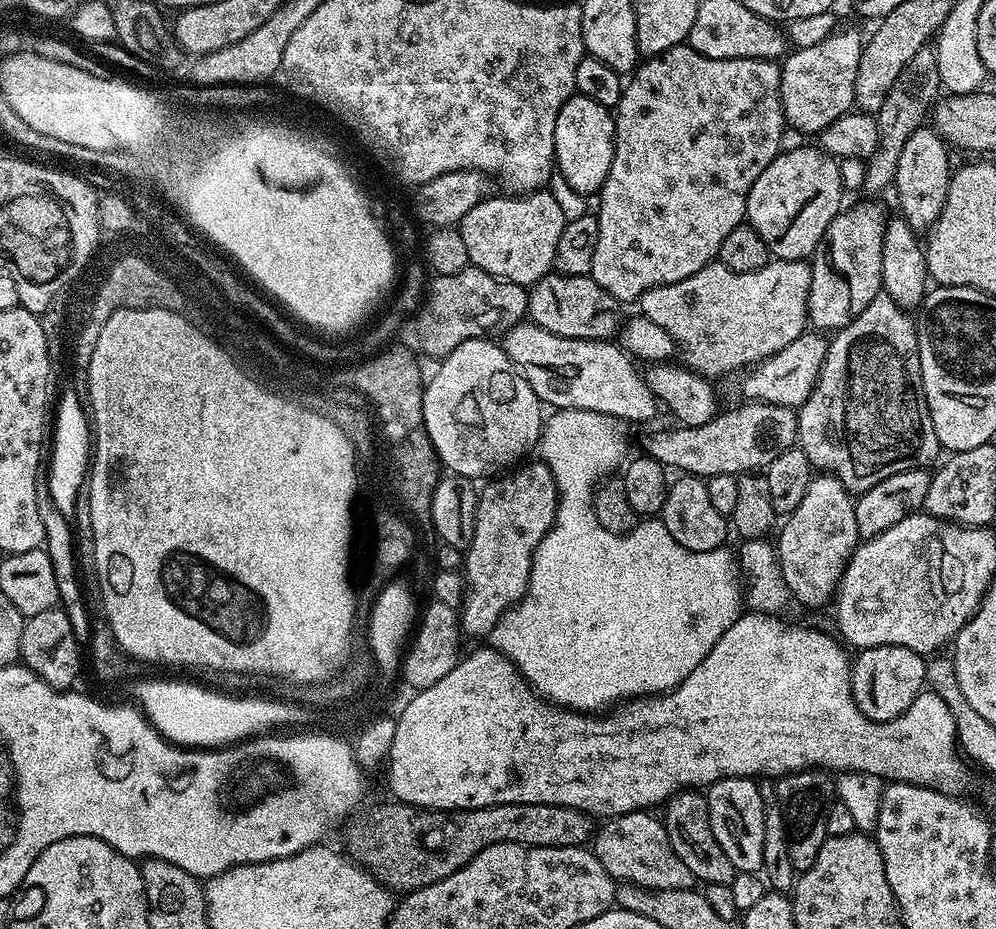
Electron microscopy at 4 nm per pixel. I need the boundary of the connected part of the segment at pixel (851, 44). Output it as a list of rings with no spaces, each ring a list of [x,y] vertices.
[[[854,29],[837,30],[818,46],[789,51],[781,69],[781,100],[784,119],[800,132],[818,134],[830,122],[853,111],[856,102],[856,71],[862,51],[862,36]]]

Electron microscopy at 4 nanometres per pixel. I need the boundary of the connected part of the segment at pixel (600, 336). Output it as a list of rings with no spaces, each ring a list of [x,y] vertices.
[[[551,272],[537,281],[528,294],[529,319],[559,337],[579,340],[609,340],[619,333],[622,304],[597,284],[591,276]]]

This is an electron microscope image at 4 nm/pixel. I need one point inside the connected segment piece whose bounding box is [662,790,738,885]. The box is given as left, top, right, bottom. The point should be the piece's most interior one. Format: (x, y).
(687, 820)

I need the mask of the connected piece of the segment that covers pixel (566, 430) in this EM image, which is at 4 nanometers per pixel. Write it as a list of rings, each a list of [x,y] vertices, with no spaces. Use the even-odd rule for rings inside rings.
[[[562,408],[551,414],[553,416],[547,417],[542,429],[542,439],[538,445],[538,452],[544,455],[541,456],[543,463],[547,464],[554,474],[556,489],[560,495],[560,501],[556,507],[556,523],[542,538],[542,542],[536,547],[536,552],[532,556],[532,573],[528,583],[528,593],[516,607],[509,608],[504,613],[500,623],[496,625],[496,629],[491,632],[490,640],[499,651],[511,660],[513,666],[528,681],[529,686],[533,688],[537,696],[542,696],[545,700],[573,712],[600,714],[619,705],[621,701],[628,702],[633,698],[667,694],[680,685],[708,657],[710,650],[714,650],[718,638],[722,638],[722,634],[726,634],[726,630],[730,630],[730,626],[741,616],[742,573],[737,557],[733,553],[731,556],[727,547],[715,548],[709,552],[686,550],[686,546],[678,546],[678,542],[674,542],[670,530],[666,530],[664,521],[659,518],[641,519],[635,528],[630,529],[628,533],[622,536],[604,530],[592,509],[592,493],[601,483],[602,478],[608,476],[606,475],[607,472],[614,471],[616,467],[619,469],[625,459],[624,432],[619,428],[621,425],[613,416],[590,410]]]

